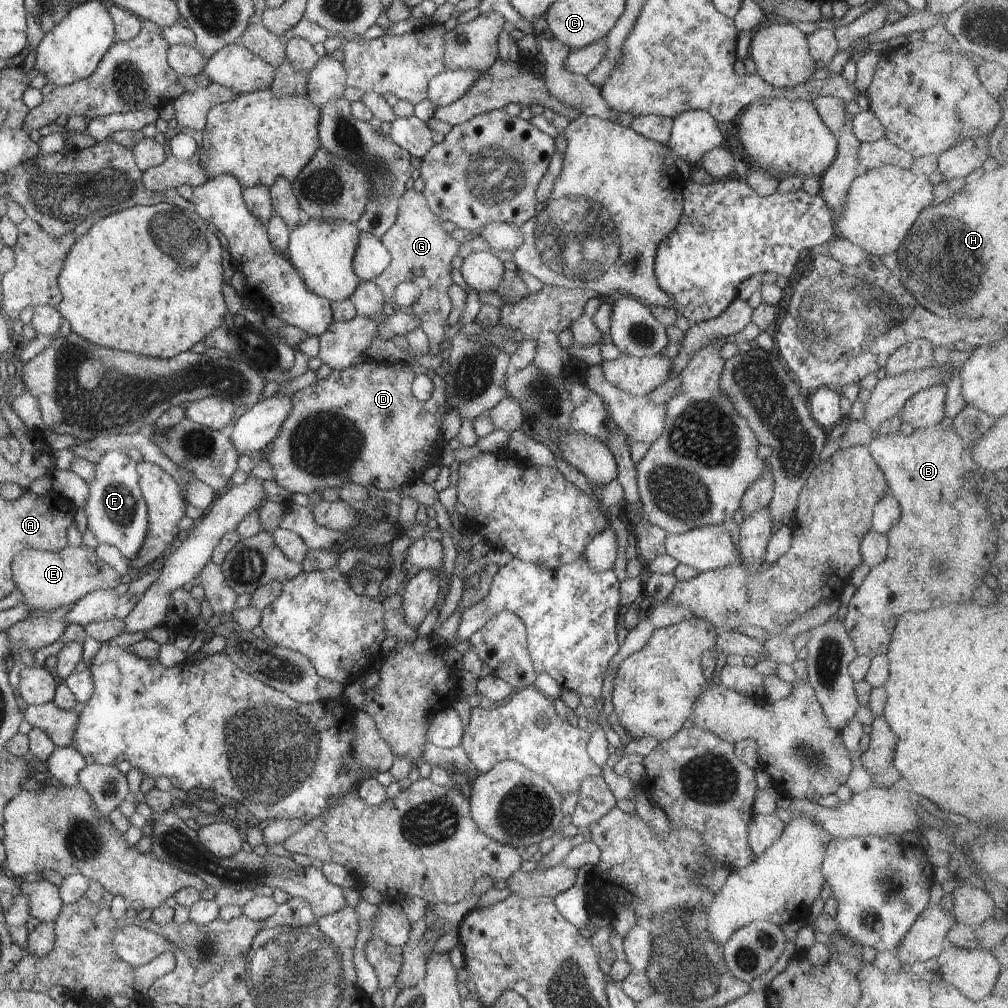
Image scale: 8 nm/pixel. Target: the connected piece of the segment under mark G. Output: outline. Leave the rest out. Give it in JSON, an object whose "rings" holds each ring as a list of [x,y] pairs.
{"rings":[[[408,189],[401,196],[397,221],[380,238],[390,251],[391,263],[372,280],[384,293],[385,302],[419,320],[420,328],[429,338],[432,356],[438,355],[448,314],[453,309],[448,289],[455,284],[450,272],[453,269],[452,259],[458,254],[460,246],[451,233],[442,230],[442,222],[430,210],[422,191]]]}

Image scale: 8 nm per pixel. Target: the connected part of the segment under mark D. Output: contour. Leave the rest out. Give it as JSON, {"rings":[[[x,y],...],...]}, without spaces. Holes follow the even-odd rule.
{"rings":[[[374,360],[361,361],[360,363],[353,364],[344,370],[333,370],[332,373],[325,379],[318,380],[314,384],[310,384],[306,388],[293,393],[289,398],[291,400],[291,411],[288,413],[287,419],[282,423],[278,434],[272,441],[272,452],[270,456],[263,457],[262,460],[268,459],[272,468],[274,469],[274,477],[272,480],[276,481],[281,487],[284,487],[288,492],[302,492],[304,494],[312,494],[312,492],[322,492],[326,488],[340,488],[346,483],[356,483],[359,485],[376,487],[383,491],[400,489],[402,484],[415,481],[421,478],[422,470],[427,466],[439,465],[441,459],[441,451],[444,447],[443,435],[440,429],[440,424],[447,412],[450,410],[445,392],[445,380],[440,377],[434,369],[418,365],[408,365],[406,363],[398,364],[382,364],[380,370],[380,362]],[[418,374],[426,374],[432,378],[434,382],[434,392],[432,398],[427,401],[416,400],[412,396],[411,384]]]}

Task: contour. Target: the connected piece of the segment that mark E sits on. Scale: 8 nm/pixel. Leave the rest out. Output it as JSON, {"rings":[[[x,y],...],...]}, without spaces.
{"rings":[[[84,544],[69,546],[60,552],[25,548],[12,559],[12,572],[21,602],[34,610],[47,611],[75,604],[91,592],[115,589],[121,577],[114,568],[97,557],[94,549]]]}

